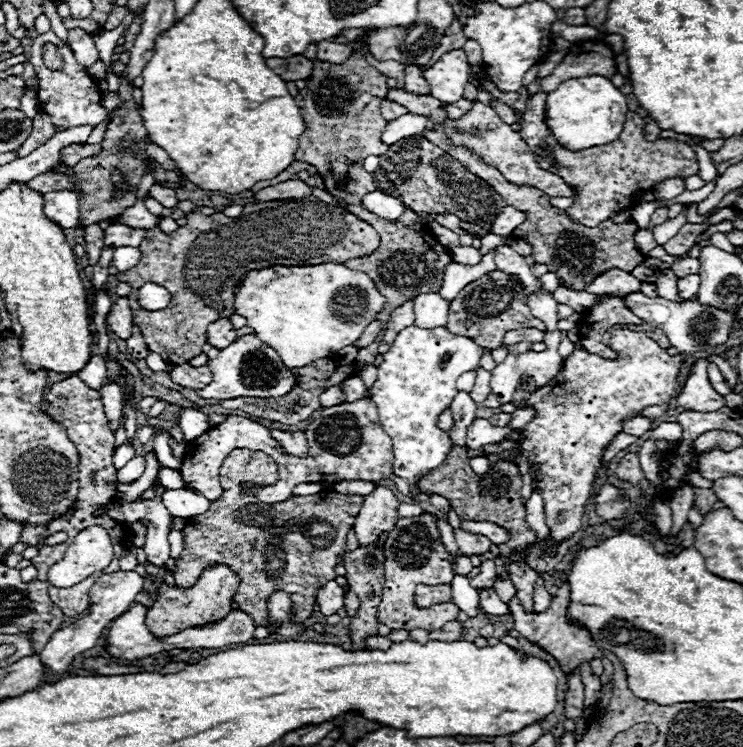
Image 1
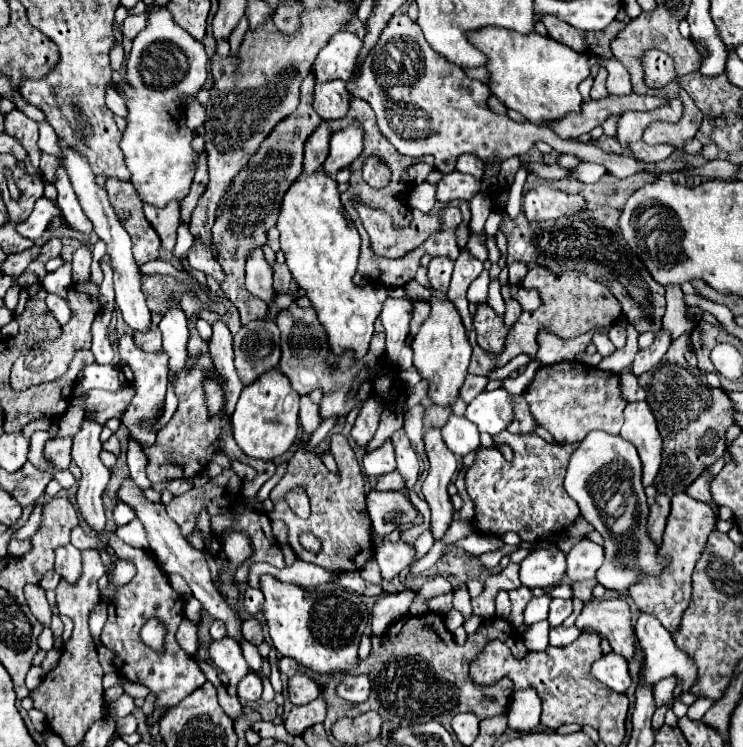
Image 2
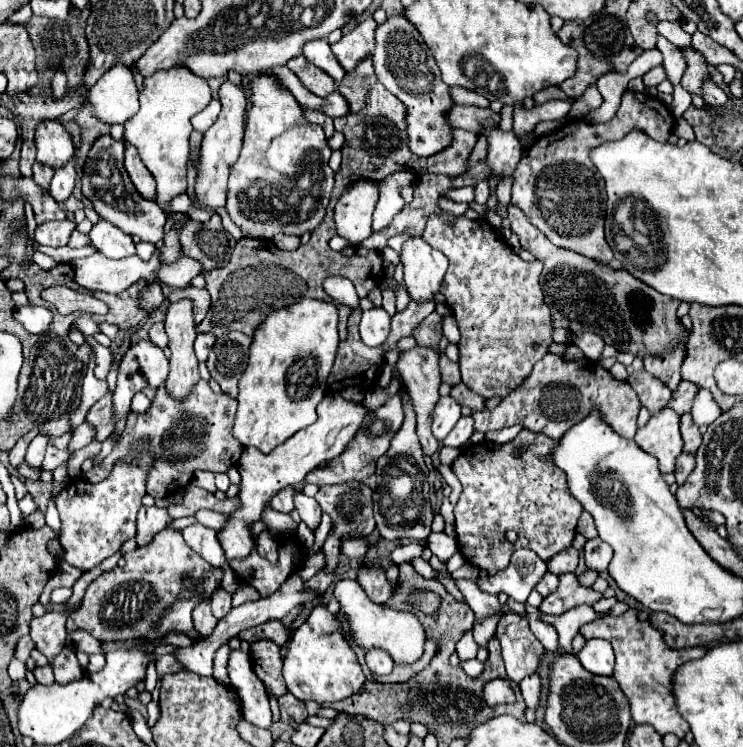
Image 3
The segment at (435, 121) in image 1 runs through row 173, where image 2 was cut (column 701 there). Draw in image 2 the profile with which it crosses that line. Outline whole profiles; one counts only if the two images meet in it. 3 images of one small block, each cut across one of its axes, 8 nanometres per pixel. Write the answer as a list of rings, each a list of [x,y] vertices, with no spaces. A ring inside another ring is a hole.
[[[724,458],[718,460],[716,464],[712,464],[712,468],[704,470],[704,472],[688,486],[686,492],[688,492],[692,498],[696,498],[696,500],[702,500],[702,502],[712,504],[712,502],[710,502],[710,480],[712,480],[712,476],[716,476],[716,474],[720,472],[722,466],[724,466]]]

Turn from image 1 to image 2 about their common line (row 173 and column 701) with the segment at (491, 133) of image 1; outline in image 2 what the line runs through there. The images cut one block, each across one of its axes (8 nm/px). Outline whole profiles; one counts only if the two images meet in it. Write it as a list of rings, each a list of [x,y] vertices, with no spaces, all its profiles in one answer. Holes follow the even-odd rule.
[[[678,492],[672,498],[672,512],[668,516],[664,540],[660,554],[670,556],[670,566],[664,570],[660,578],[644,578],[630,586],[630,596],[634,598],[640,612],[656,616],[662,626],[670,632],[674,632],[680,626],[680,616],[686,610],[690,602],[690,576],[694,570],[694,564],[700,558],[700,552],[704,548],[704,540],[708,536],[708,504],[700,500],[692,500],[686,492]]]

